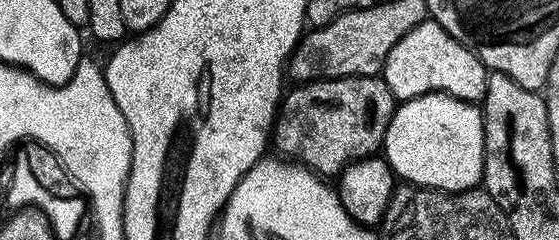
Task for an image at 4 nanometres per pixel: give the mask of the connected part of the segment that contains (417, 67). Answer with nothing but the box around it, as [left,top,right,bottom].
[383,17,490,104]

